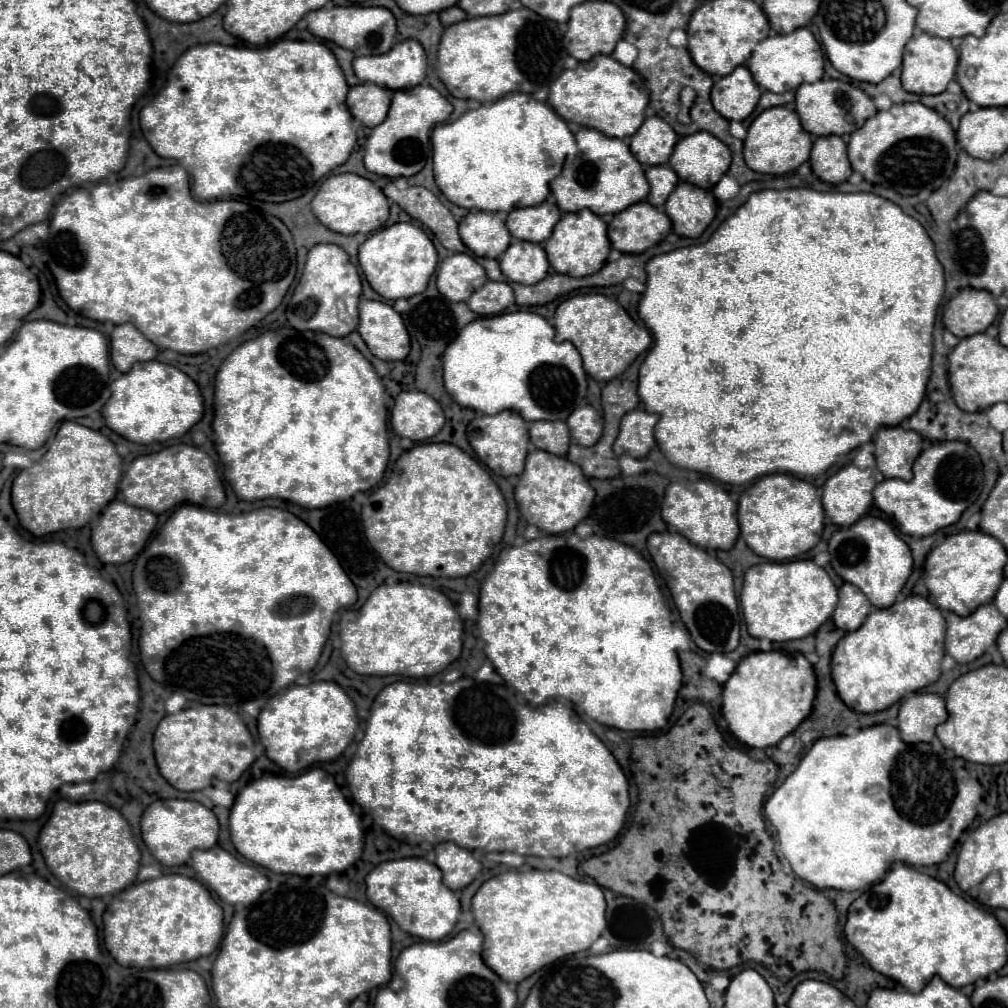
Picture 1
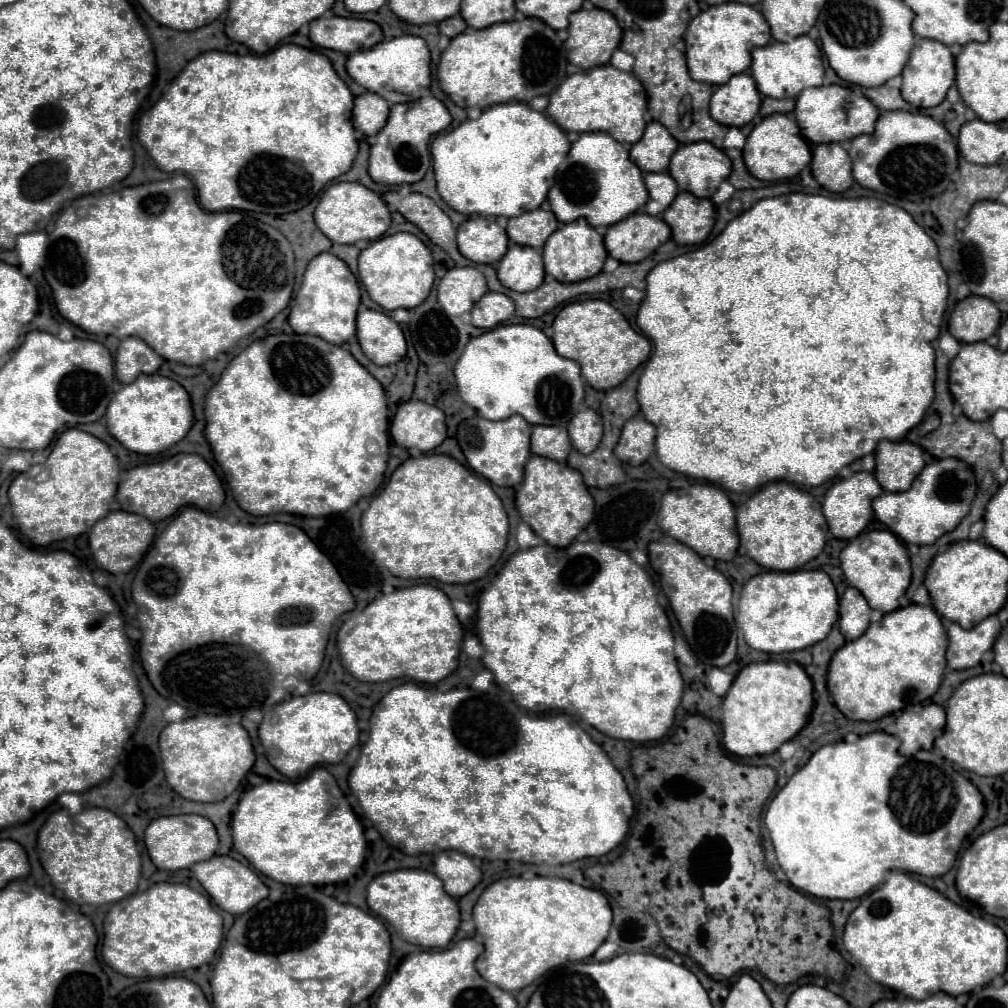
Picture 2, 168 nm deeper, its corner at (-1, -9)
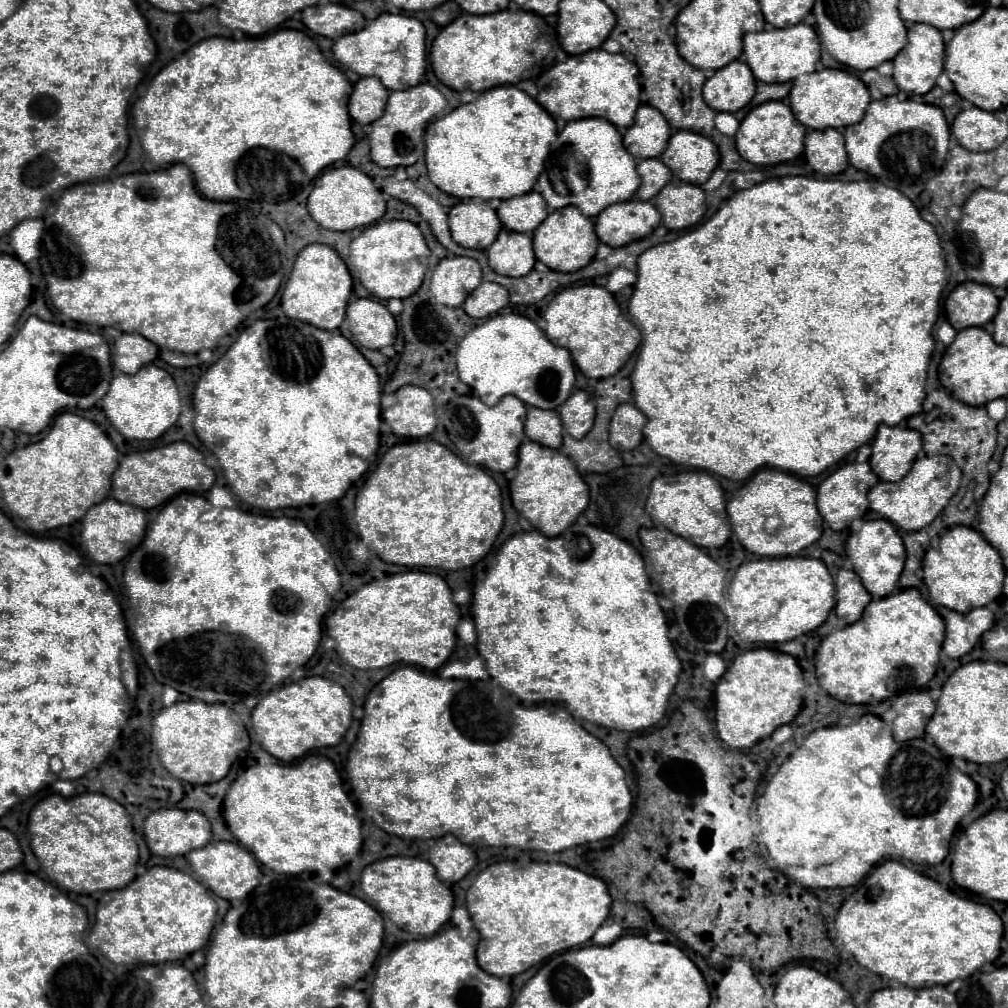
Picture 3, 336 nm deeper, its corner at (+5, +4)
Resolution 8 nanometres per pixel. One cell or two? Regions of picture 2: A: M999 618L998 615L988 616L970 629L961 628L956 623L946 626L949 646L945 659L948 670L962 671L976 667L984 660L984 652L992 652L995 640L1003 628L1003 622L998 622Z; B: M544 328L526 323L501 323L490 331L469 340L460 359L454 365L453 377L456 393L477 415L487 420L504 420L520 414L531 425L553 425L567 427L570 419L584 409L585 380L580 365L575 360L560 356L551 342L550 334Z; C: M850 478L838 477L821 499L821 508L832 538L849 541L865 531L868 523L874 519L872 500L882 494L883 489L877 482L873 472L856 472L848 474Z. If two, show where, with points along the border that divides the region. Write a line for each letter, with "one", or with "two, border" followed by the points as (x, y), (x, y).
A: one
B: one
C: one

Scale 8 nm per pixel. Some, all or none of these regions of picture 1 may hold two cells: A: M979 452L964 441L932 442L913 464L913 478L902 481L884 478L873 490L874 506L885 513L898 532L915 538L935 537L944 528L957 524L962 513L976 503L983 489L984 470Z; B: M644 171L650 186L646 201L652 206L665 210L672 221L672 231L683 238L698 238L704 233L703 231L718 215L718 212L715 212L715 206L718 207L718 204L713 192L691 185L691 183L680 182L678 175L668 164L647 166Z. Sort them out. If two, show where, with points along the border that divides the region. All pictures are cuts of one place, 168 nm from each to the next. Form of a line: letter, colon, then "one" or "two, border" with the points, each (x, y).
A: one
B: two, border (679, 181), (668, 195), (663, 208)

